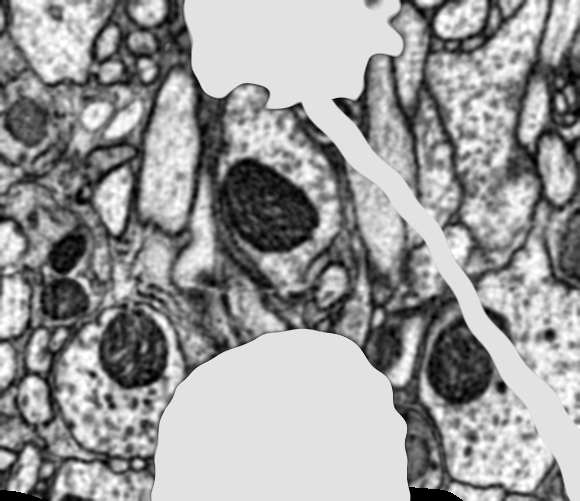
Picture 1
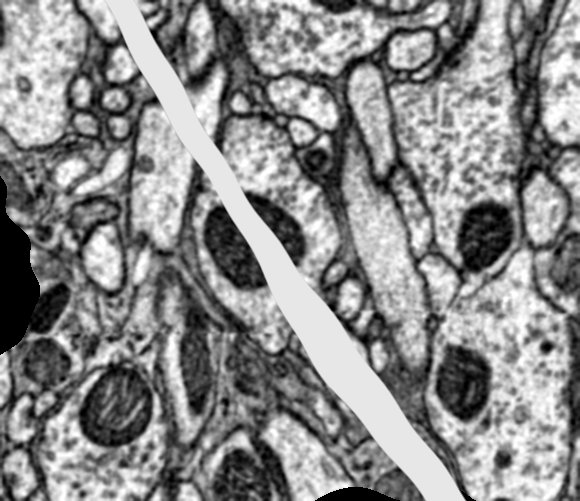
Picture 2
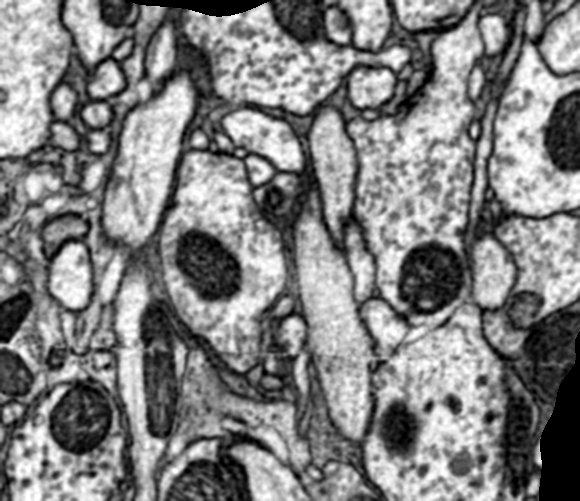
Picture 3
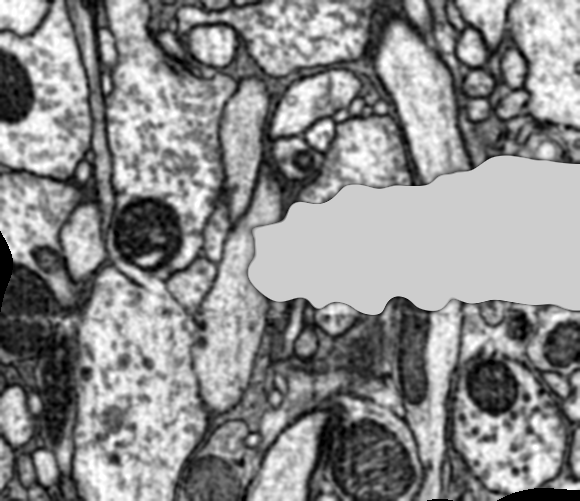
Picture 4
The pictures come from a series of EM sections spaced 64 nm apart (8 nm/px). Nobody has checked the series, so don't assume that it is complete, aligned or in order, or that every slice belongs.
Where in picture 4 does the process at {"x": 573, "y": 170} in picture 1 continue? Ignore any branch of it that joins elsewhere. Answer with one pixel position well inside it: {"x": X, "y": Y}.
{"x": 79, "y": 238}

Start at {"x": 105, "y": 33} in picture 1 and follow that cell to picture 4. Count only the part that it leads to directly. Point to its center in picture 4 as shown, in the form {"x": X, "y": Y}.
{"x": 513, "y": 65}

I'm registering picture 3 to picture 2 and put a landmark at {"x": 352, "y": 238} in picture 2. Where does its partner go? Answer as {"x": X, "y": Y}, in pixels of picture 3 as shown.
{"x": 296, "y": 279}

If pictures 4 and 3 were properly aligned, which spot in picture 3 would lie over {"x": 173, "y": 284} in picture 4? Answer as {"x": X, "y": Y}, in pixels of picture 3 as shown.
{"x": 404, "y": 325}

